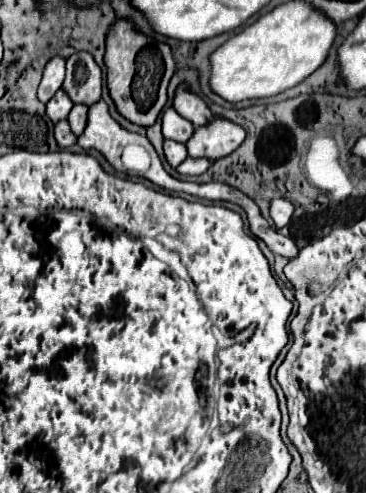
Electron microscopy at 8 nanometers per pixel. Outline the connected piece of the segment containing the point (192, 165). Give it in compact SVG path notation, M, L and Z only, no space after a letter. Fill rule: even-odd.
M185 158L181 164L179 164L179 174L191 174L191 176L197 176L201 172L207 170L207 164L211 164L209 160L191 160L191 158Z

